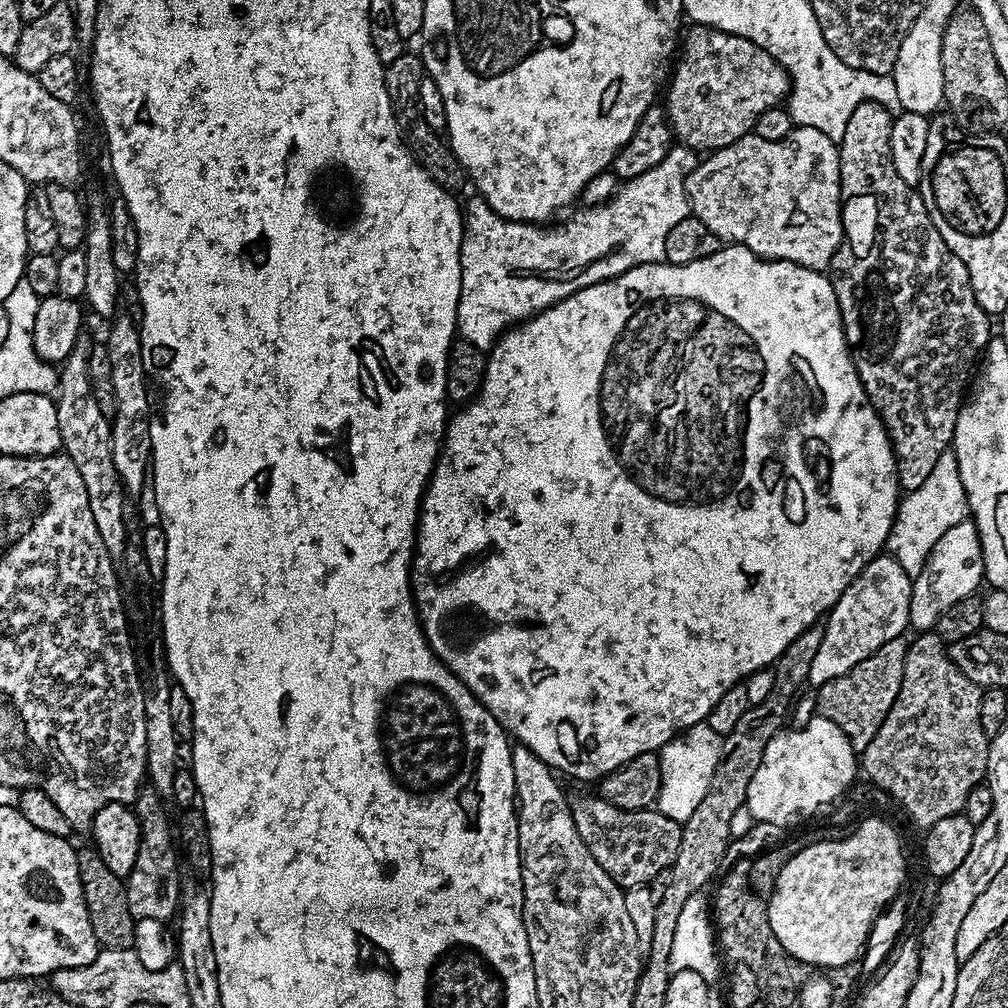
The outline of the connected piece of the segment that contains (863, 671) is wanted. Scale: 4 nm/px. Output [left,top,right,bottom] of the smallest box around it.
[815,636,909,754]

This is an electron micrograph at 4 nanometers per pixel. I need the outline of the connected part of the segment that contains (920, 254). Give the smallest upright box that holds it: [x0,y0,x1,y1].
[830,100,993,493]

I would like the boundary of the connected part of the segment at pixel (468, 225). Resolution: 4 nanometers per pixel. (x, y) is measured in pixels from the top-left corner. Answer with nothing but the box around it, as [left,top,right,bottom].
[456,146,698,350]

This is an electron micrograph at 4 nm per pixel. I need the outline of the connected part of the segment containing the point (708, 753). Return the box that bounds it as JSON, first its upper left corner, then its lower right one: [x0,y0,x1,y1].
[656,722,723,824]

